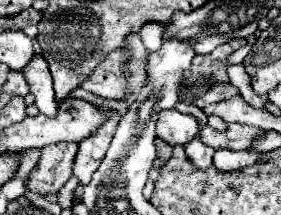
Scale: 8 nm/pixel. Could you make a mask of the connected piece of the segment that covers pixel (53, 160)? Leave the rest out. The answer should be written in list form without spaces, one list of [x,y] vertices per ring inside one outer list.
[[[66,142],[42,148],[36,168],[24,180],[26,188],[40,196],[58,194],[58,190],[72,176],[72,164],[76,152],[78,144],[66,144]]]

